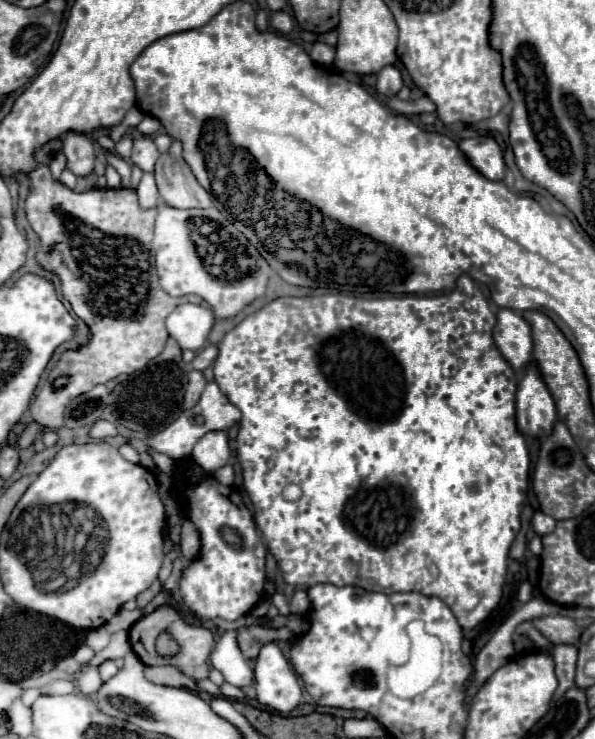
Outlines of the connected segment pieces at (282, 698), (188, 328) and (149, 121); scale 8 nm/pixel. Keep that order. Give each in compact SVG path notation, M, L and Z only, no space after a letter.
M278 643L262 647L256 659L254 677L258 701L262 705L280 713L290 713L300 705L302 689L298 677Z
M184 303L168 315L166 329L168 329L168 335L176 339L182 349L200 351L206 345L206 339L214 321L216 319L210 307Z
M146 115L146 117L144 117L144 121L138 125L138 131L140 131L140 133L144 133L144 135L152 135L152 133L158 133L158 131L160 131L160 127L162 127L162 123L160 123L156 117Z

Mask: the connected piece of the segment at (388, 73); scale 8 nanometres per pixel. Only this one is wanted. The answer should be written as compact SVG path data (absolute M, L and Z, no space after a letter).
M388 65L384 67L380 73L378 73L378 81L376 81L376 91L380 95L386 95L386 97L392 97L396 95L400 89L402 89L402 75L400 71L394 67L394 65Z

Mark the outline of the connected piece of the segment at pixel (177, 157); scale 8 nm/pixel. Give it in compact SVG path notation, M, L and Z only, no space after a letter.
M174 141L170 151L162 153L156 163L156 185L160 197L170 207L192 209L192 207L212 207L212 197L190 171L182 157L182 143Z

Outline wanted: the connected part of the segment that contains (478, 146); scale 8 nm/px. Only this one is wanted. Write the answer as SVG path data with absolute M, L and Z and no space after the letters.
M492 137L464 139L460 141L460 149L484 177L492 181L504 179L504 171L506 171L504 151Z

